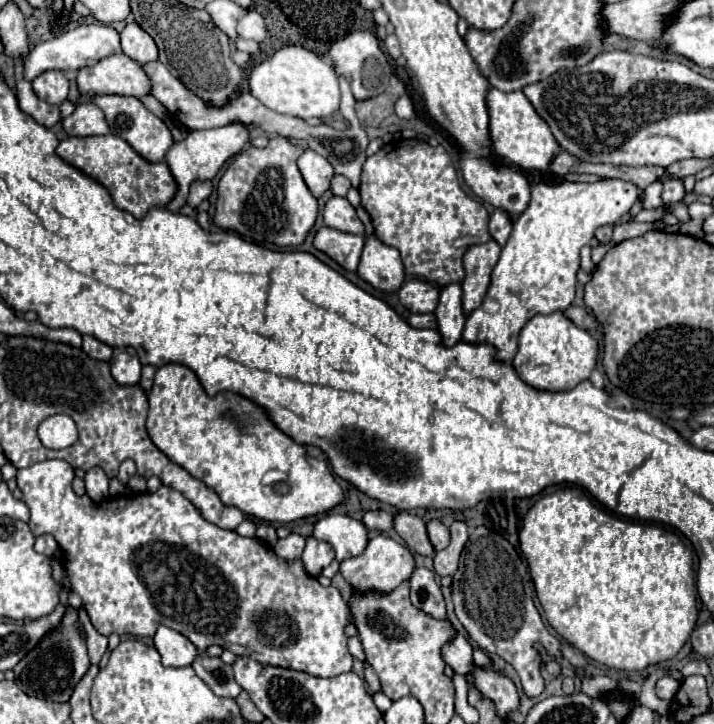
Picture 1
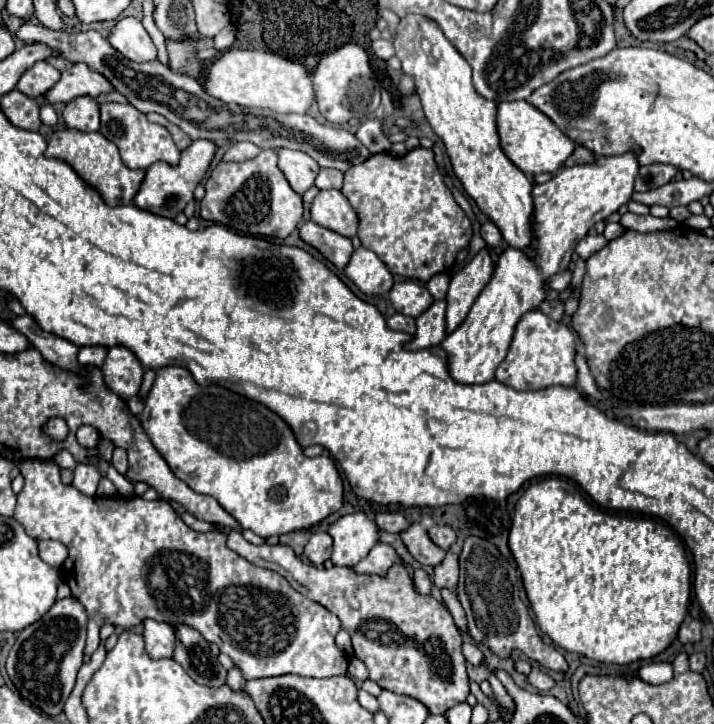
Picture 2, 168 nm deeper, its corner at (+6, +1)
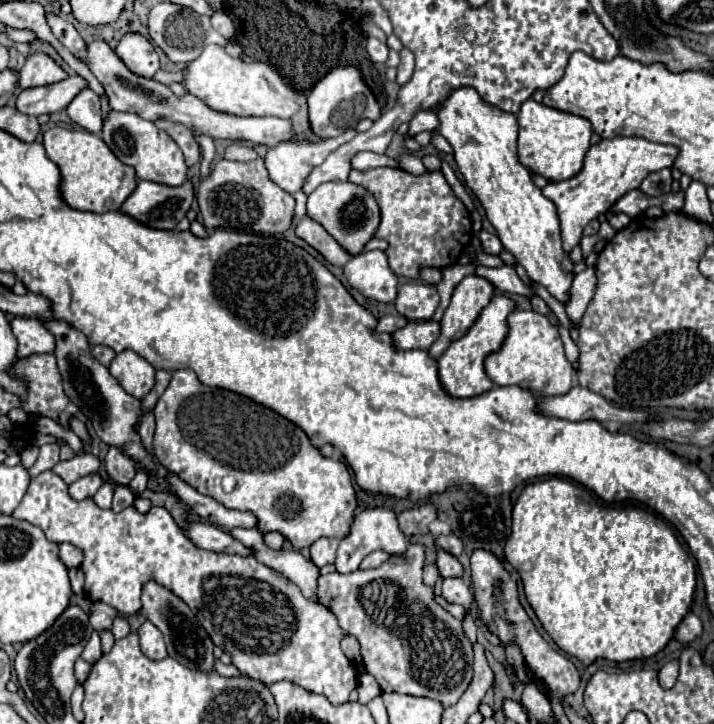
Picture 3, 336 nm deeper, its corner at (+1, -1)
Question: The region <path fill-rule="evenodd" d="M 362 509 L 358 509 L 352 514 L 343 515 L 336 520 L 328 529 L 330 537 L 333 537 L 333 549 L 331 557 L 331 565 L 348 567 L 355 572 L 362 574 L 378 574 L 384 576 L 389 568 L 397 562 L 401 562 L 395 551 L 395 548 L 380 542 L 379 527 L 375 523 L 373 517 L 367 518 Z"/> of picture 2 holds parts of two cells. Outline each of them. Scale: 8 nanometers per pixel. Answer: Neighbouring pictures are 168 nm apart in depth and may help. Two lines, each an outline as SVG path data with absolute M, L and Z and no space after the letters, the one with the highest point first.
M362 509L343 515L328 529L333 537L331 565L356 566L379 540L379 527L373 517L367 518Z
M377 541L367 556L353 567L352 570L362 574L378 574L384 576L393 564L401 562L395 548Z

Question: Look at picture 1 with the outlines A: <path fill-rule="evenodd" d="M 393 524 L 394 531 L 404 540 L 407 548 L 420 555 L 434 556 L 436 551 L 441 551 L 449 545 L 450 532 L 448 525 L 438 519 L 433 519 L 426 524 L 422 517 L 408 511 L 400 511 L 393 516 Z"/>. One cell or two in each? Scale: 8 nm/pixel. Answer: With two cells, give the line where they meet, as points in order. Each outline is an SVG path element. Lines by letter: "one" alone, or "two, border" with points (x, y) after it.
A: two, border (426, 524), (427, 537), (435, 551)

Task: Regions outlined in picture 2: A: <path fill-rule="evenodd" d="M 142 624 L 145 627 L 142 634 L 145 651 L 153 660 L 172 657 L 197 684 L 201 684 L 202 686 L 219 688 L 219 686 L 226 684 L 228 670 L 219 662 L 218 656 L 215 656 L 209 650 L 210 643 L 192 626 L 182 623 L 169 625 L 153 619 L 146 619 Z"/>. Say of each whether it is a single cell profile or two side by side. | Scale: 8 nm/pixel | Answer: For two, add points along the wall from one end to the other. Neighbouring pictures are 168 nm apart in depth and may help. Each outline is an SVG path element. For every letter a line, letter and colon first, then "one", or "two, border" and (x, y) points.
A: two, border (172, 625), (171, 627), (174, 631), (172, 656)

